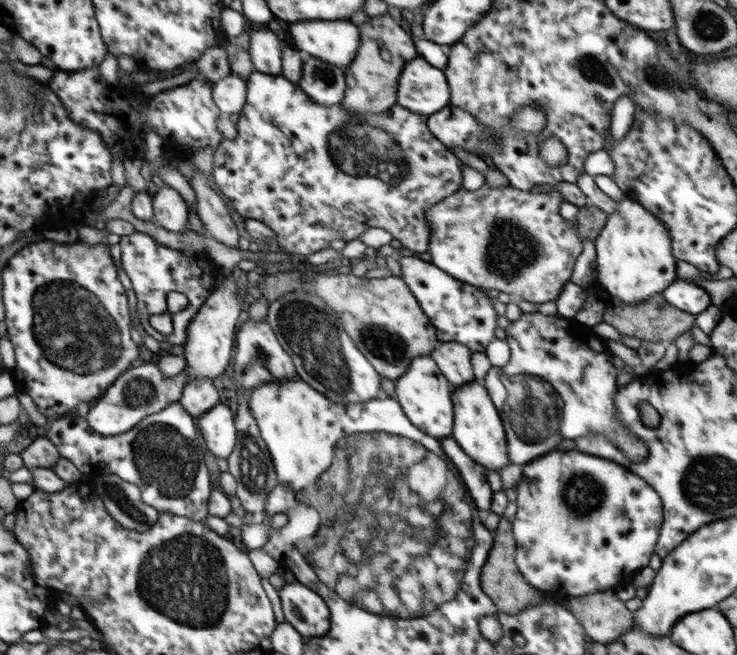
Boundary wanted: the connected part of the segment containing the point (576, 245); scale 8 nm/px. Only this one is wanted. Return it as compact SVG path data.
M484 184L479 190L462 188L426 210L430 224L431 263L447 272L459 282L507 293L536 304L556 300L566 282L570 282L576 258L582 252L578 227L561 215L563 196L556 190L548 193L522 191L509 185L489 188Z

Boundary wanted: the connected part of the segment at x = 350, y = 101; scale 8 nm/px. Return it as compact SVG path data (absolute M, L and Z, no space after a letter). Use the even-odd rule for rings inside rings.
M388 11L358 25L360 47L357 57L345 70L346 92L342 107L360 116L383 113L396 104L398 78L407 62L419 56L412 35L396 23Z

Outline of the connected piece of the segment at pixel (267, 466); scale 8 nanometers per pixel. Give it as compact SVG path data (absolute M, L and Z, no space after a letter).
M237 393L238 411L235 417L235 428L237 431L237 440L232 454L228 456L228 468L230 474L236 479L237 496L241 500L241 505L245 512L251 512L257 517L264 513L266 500L271 490L276 488L276 469L269 453L267 444L262 440L257 422L254 420L249 409L249 397L244 393Z

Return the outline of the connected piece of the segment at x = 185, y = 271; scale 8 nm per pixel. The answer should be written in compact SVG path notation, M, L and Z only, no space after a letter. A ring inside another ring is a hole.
M139 231L121 236L121 238L119 242L120 250L122 250L121 265L132 283L132 289L137 298L137 314L140 323L146 333L158 339L158 342L170 342L172 345L184 344L188 323L196 316L204 301L211 294L213 285L224 276L220 267L207 252L184 253L180 250L170 249ZM170 292L186 295L188 306L172 313L173 332L165 335L150 325L150 316L168 312L166 298Z

